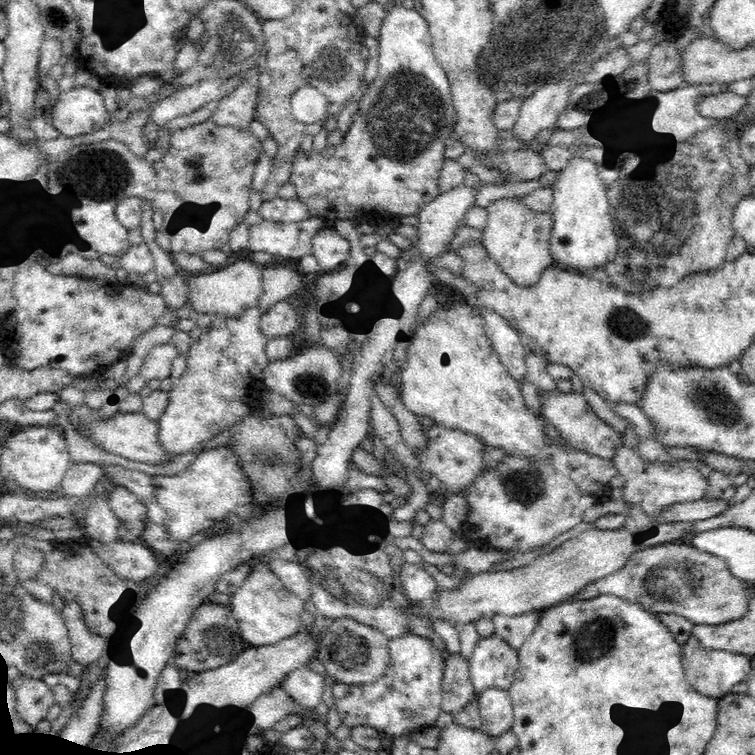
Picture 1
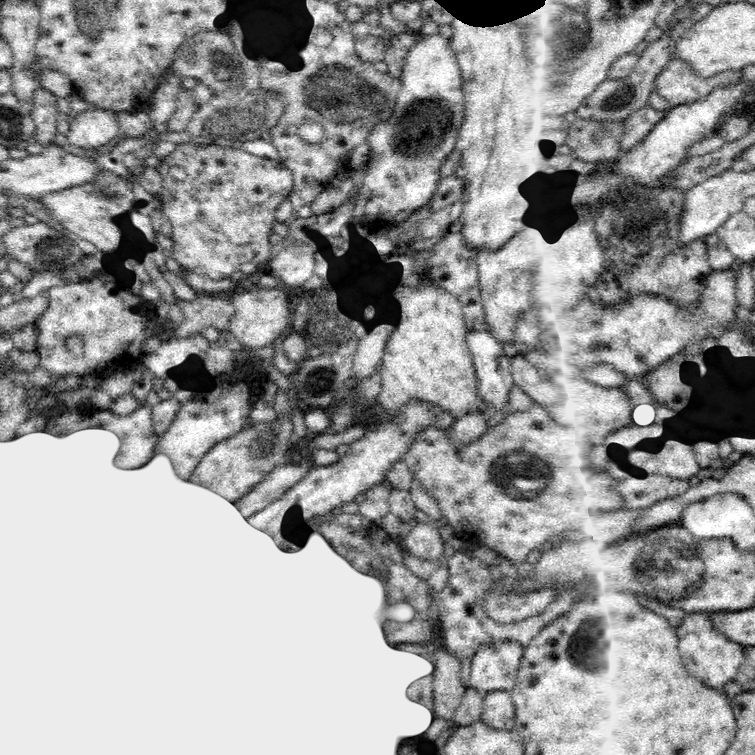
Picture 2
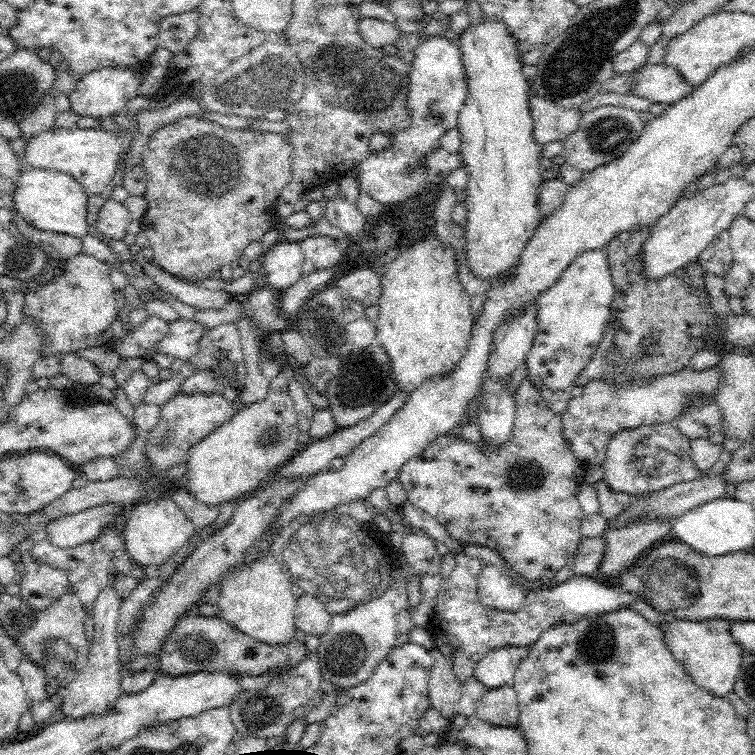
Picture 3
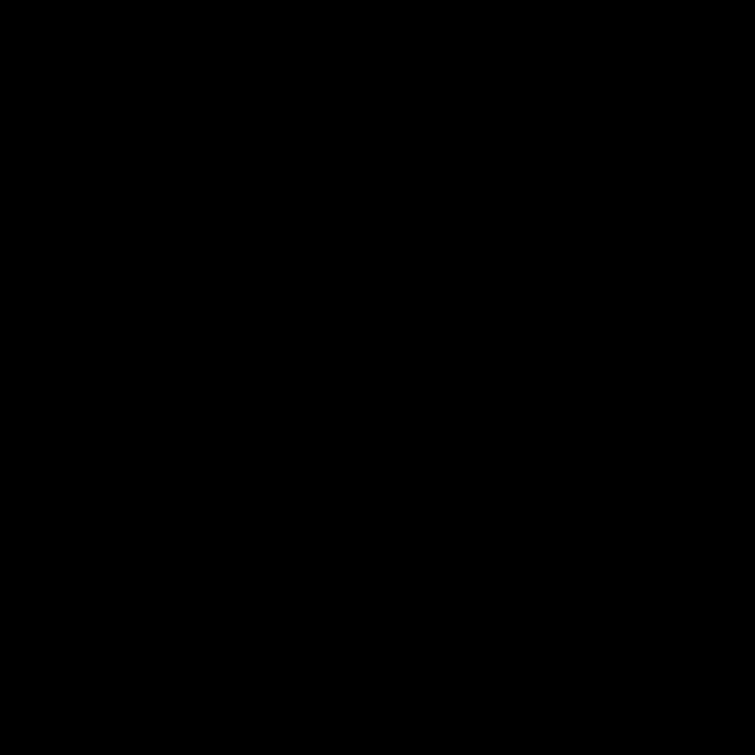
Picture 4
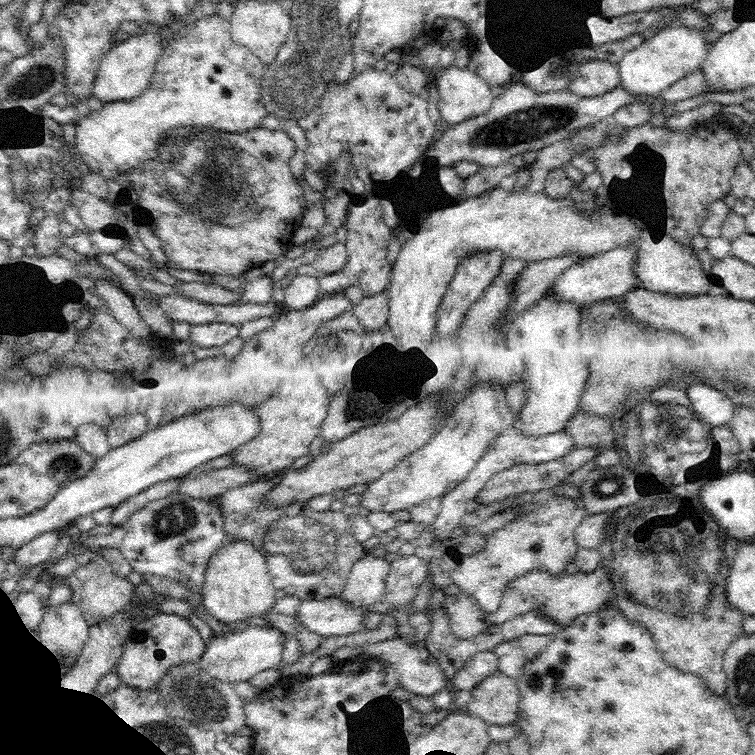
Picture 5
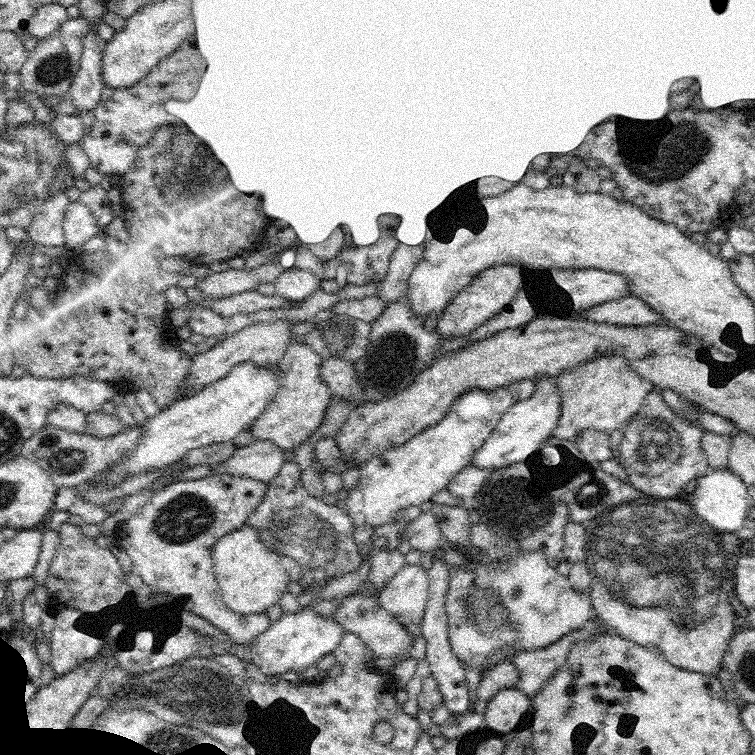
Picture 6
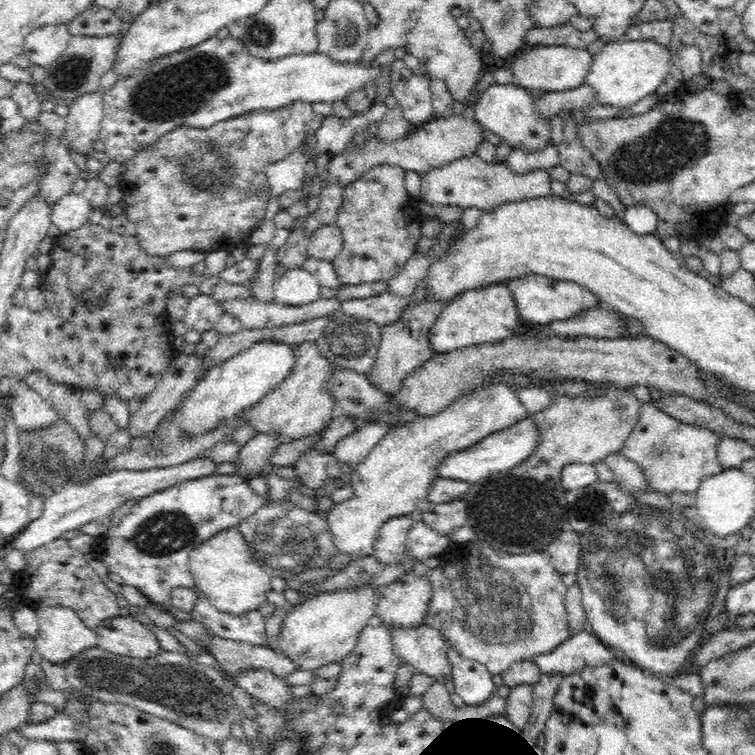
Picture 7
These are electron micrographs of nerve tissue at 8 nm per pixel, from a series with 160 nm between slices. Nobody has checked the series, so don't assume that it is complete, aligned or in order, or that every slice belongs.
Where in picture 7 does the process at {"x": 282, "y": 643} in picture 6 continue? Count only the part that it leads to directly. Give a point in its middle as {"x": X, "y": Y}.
{"x": 322, "y": 631}

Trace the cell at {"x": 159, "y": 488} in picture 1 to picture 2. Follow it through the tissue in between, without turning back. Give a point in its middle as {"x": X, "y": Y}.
{"x": 230, "y": 470}

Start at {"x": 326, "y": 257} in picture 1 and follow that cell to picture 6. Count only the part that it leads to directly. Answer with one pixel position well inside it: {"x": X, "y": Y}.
{"x": 326, "y": 246}

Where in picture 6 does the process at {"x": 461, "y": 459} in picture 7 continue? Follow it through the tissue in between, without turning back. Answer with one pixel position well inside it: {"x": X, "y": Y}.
{"x": 523, "y": 430}

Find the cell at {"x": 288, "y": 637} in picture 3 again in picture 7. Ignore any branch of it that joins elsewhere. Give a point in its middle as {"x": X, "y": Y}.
{"x": 222, "y": 568}

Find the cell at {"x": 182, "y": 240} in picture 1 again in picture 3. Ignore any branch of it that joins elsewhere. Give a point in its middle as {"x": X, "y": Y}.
{"x": 211, "y": 191}

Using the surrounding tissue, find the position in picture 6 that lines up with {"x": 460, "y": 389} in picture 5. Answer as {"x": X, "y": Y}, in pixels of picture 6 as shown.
{"x": 461, "y": 377}

